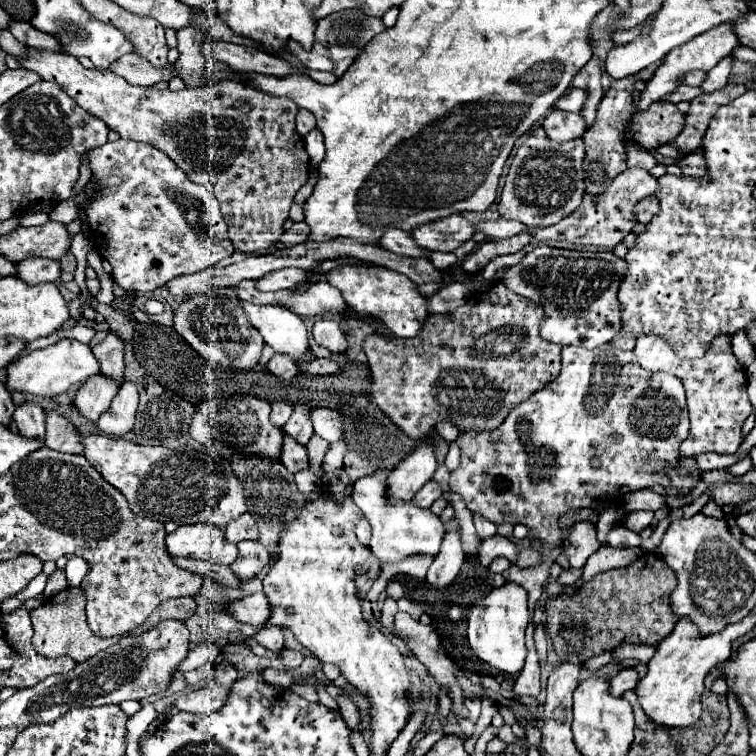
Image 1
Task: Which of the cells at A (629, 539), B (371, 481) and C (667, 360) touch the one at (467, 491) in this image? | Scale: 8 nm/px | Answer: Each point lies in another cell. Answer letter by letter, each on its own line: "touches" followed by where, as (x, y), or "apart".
A: apart
B: apart
C: touches (686, 408)

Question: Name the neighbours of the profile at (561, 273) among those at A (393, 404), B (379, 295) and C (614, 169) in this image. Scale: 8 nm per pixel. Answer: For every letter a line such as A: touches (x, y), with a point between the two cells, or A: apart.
A: touches (535, 303)
B: apart
C: apart

